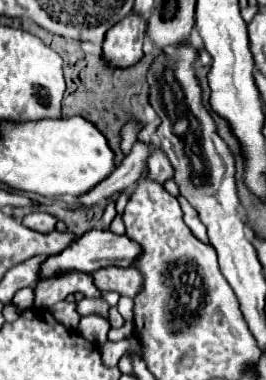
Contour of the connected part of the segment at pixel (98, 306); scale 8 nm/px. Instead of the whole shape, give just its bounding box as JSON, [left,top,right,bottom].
[77,297,110,318]

